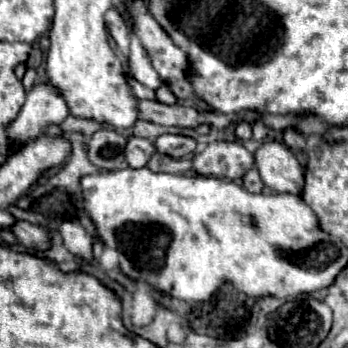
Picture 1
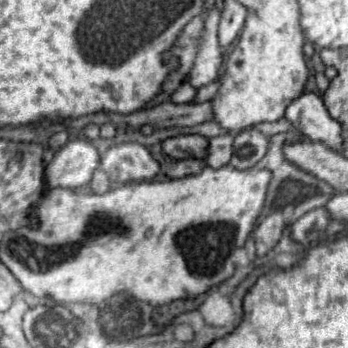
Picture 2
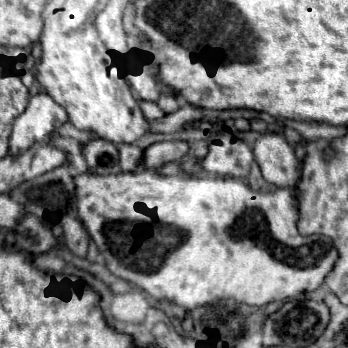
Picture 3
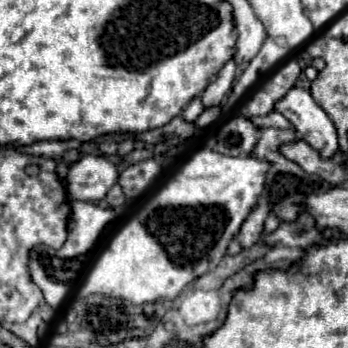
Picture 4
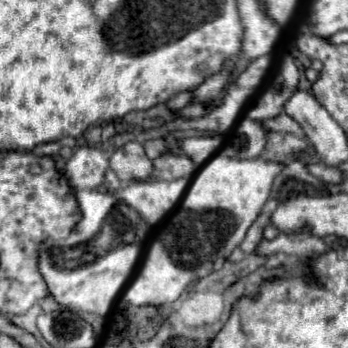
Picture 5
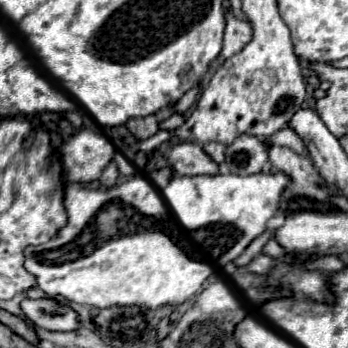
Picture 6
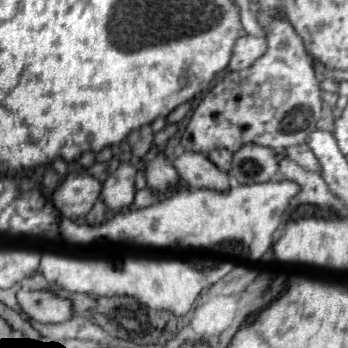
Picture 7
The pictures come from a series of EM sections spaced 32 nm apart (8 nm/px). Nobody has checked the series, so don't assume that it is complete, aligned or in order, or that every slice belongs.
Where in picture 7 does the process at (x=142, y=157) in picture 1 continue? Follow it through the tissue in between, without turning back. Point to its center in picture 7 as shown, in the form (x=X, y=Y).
(x=220, y=158)

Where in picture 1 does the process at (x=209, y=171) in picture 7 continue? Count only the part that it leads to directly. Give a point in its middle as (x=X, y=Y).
(x=175, y=146)

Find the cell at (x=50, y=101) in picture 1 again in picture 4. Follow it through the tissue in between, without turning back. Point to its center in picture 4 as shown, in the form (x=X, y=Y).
(x=313, y=124)

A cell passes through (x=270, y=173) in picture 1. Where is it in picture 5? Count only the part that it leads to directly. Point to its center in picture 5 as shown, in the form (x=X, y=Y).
(x=85, y=169)

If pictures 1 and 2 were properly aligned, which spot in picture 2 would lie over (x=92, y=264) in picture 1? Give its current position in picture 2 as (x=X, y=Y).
(x=257, y=260)

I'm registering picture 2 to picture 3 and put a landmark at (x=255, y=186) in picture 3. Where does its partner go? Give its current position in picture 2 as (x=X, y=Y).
(x=103, y=189)

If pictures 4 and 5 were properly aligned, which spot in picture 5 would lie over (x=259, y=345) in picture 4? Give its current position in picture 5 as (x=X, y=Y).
(x=260, y=346)

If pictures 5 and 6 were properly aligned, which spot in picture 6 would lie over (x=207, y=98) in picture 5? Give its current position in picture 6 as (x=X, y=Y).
(x=189, y=104)

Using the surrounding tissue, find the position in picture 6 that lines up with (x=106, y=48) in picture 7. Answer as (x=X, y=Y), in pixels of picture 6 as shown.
(x=100, y=58)

